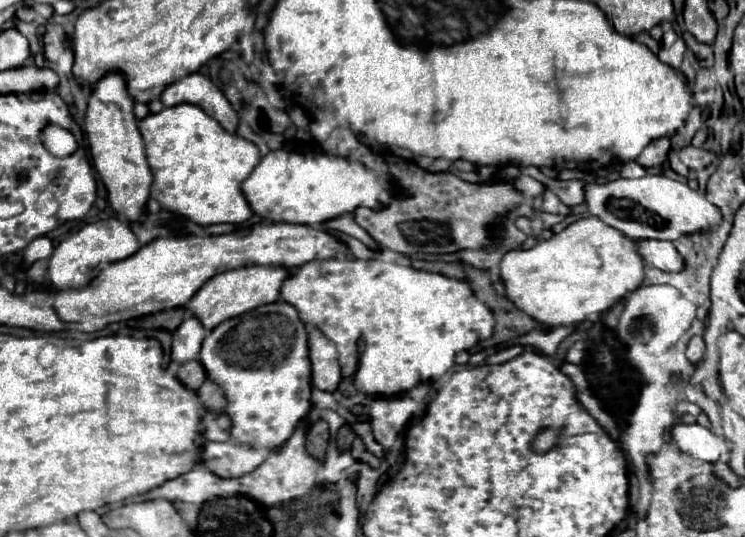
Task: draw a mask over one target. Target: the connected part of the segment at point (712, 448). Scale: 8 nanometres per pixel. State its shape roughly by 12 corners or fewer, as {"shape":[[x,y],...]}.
{"shape":[[677,424],[671,442],[701,462],[725,458],[729,446],[701,424]]}

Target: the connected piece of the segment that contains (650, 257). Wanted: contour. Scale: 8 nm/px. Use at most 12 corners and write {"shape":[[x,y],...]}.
{"shape":[[639,242],[649,266],[675,272],[681,258],[673,242]]}

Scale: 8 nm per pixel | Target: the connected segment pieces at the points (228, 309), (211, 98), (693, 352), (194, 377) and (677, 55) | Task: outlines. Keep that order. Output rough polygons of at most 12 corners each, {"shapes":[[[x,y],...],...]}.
{"shapes":[[[245,266],[213,276],[191,308],[209,330],[279,300],[289,272]],[[189,74],[161,96],[163,106],[195,104],[231,134],[239,114],[203,74]],[[693,336],[687,344],[689,362],[697,364],[705,356],[705,340]],[[197,360],[183,362],[177,378],[197,392],[205,382],[205,372]],[[677,40],[667,50],[667,64],[681,66],[685,42]]]}

